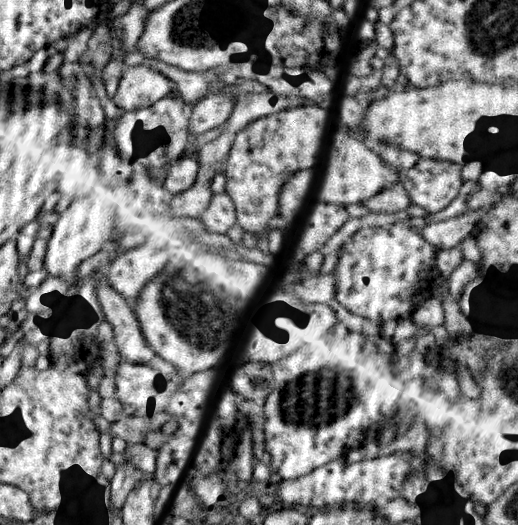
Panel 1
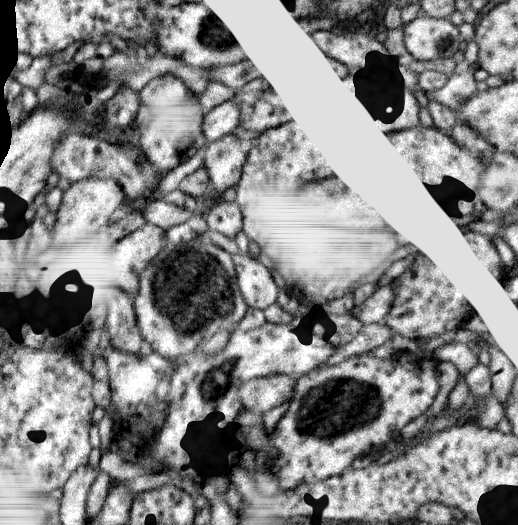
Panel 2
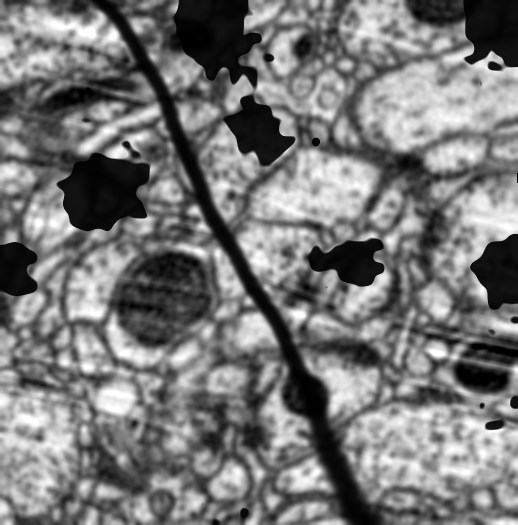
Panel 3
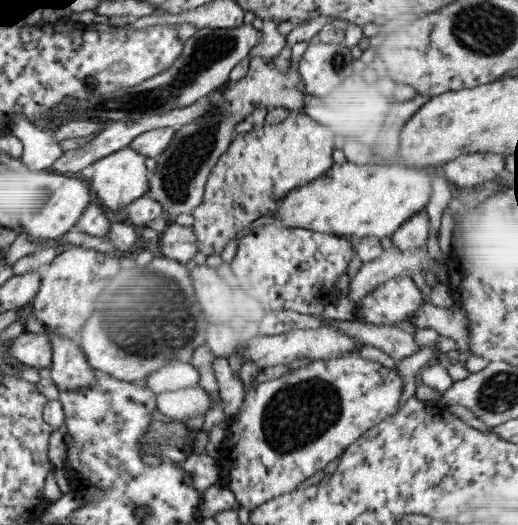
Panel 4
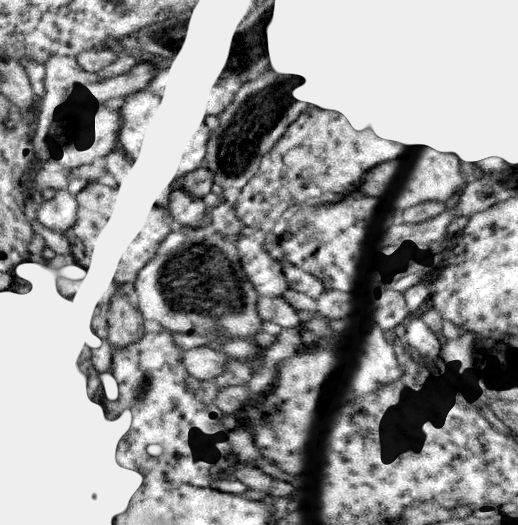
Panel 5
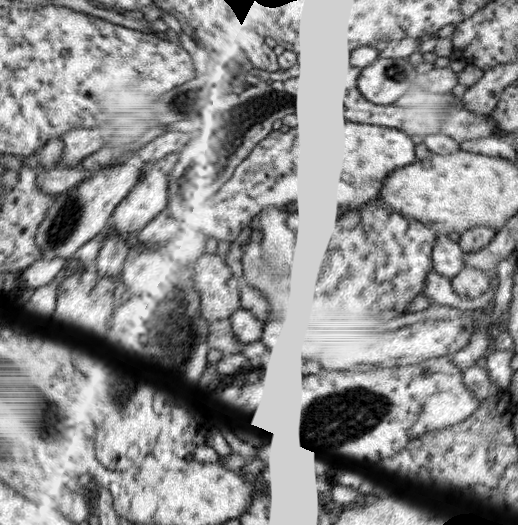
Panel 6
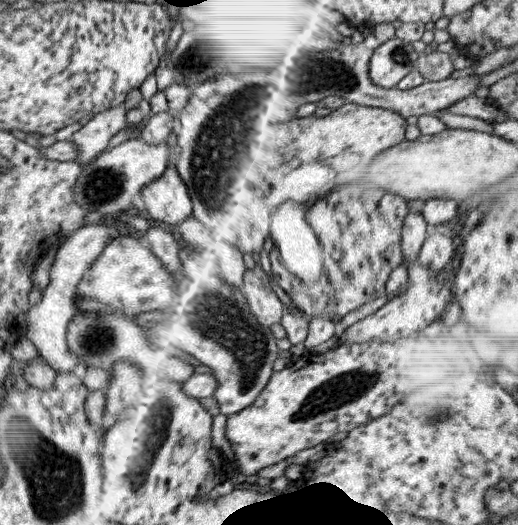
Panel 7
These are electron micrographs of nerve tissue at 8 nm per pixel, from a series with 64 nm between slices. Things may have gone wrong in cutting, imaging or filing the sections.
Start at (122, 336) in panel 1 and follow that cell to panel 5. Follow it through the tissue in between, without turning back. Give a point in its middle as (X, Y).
(125, 325)

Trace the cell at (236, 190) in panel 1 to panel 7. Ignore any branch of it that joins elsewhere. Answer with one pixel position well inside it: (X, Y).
(312, 154)

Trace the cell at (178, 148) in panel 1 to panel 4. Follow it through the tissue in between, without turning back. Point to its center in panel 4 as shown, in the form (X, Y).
(120, 178)

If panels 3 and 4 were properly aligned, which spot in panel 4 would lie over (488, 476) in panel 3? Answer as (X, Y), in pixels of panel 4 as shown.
(481, 497)

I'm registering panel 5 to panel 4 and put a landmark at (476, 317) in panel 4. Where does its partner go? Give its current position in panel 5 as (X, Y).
(463, 277)

